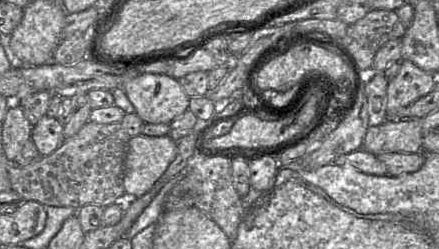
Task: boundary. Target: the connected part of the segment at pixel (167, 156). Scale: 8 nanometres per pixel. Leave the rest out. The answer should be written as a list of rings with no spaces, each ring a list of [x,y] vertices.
[[[169,135],[131,137],[124,160],[126,199],[138,198],[150,191],[174,160],[176,151],[177,142]]]

